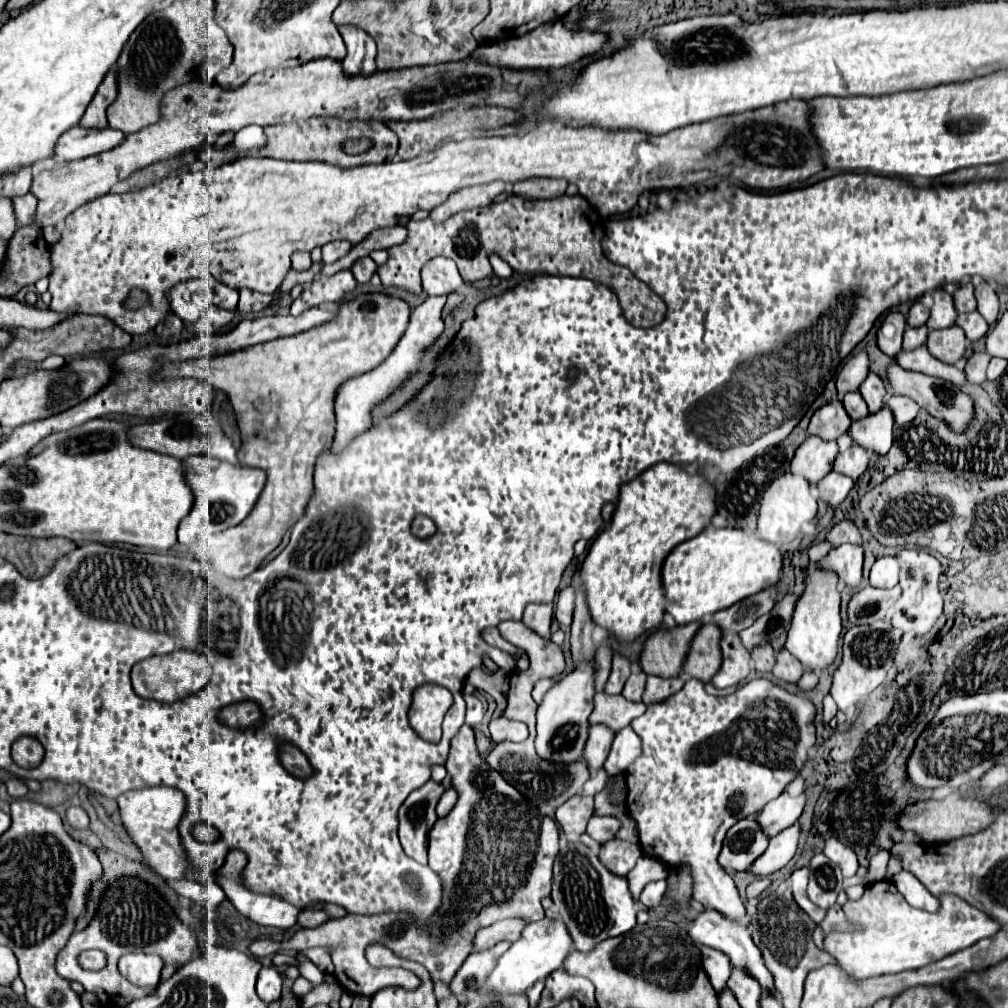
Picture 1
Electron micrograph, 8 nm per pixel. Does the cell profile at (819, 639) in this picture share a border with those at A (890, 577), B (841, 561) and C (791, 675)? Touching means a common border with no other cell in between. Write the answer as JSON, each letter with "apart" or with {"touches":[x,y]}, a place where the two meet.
{"A":"apart","B":{"touches":[830,571]},"C":{"touches":[795,658]}}

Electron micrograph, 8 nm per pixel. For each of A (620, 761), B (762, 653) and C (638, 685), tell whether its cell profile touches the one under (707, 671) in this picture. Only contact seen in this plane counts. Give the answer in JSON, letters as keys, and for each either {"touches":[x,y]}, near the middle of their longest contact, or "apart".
{"A":"apart","B":"apart","C":"apart"}

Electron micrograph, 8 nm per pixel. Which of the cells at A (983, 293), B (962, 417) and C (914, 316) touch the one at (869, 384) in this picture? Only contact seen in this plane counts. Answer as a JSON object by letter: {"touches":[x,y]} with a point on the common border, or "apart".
{"A":"apart","B":{"touches":[885,386]},"C":"apart"}

